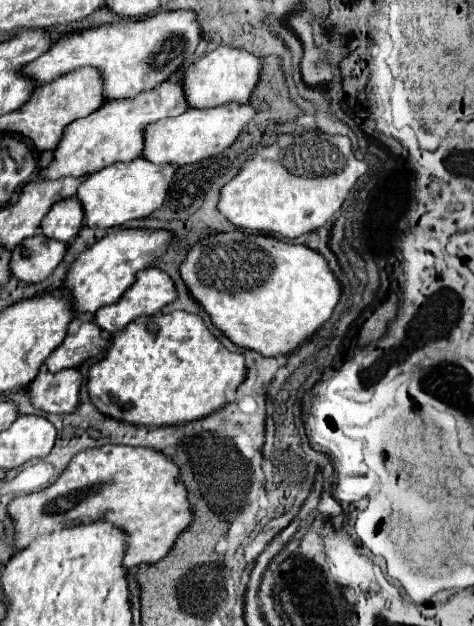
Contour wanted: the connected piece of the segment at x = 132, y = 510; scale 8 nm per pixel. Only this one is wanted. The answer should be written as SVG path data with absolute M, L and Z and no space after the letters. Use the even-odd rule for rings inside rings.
M104 444L100 448L82 450L70 460L66 470L56 478L54 484L50 484L48 488L44 488L40 492L18 496L8 504L6 510L14 524L14 536L12 536L14 550L18 552L22 548L28 548L36 536L56 530L56 522L58 522L58 526L74 528L78 524L108 520L110 524L114 524L114 528L120 528L124 532L124 536L128 536L128 540L130 540L128 542L130 546L122 560L124 568L132 568L142 562L158 562L160 558L164 558L170 552L178 534L192 520L188 494L186 494L186 488L182 488L182 486L184 484L178 480L178 466L158 450L118 446L118 444Z

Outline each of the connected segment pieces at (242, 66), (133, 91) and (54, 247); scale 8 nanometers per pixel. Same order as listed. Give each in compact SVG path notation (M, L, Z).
M218 46L212 52L206 52L190 66L182 68L182 90L186 104L190 108L214 108L222 104L246 104L258 82L262 60L254 54L230 46Z
M174 10L174 12L158 12L144 20L136 22L118 22L106 24L82 32L74 32L64 36L52 44L52 48L42 54L38 60L32 60L22 68L22 74L38 84L48 84L50 80L82 66L98 68L102 76L102 98L118 100L118 98L134 98L136 94L150 90L164 80L168 80L184 60L188 60L202 32L198 28L196 16L190 10Z
M44 234L22 240L10 258L10 274L22 282L42 282L58 266L66 252L66 244L58 240L46 240Z

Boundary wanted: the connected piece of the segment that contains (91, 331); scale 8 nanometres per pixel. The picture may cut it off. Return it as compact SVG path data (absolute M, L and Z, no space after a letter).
M74 318L66 328L64 342L46 358L46 368L50 372L76 368L86 358L102 354L106 344L108 342L102 338L102 330L94 322L82 322L80 318Z

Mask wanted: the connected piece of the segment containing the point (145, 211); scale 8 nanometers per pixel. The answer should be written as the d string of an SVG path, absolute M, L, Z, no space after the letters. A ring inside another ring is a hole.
M144 158L132 162L118 162L104 170L90 174L78 188L78 200L84 210L84 224L90 228L112 228L128 220L144 218L158 210L166 200L166 192L176 174L174 166L158 166Z

